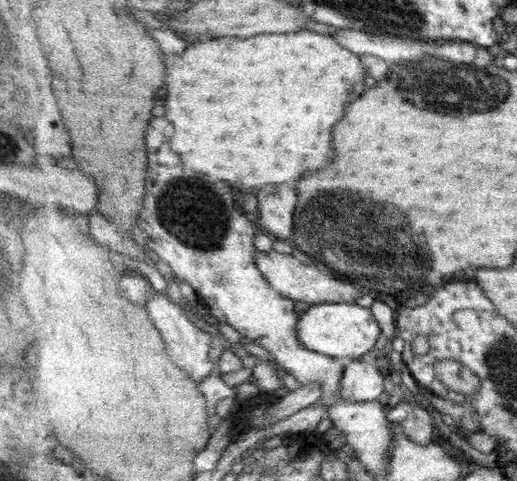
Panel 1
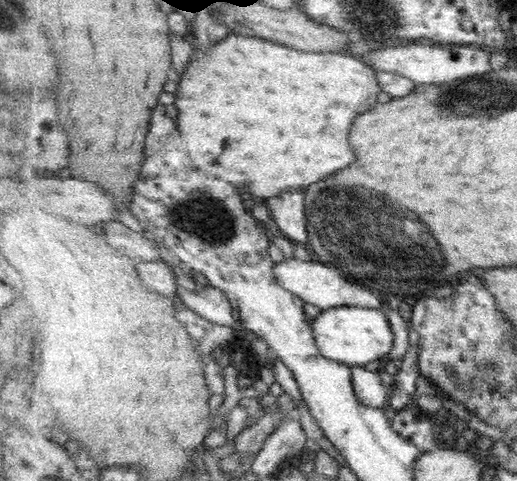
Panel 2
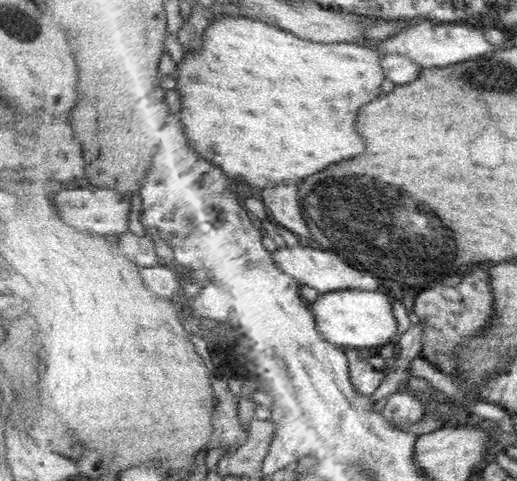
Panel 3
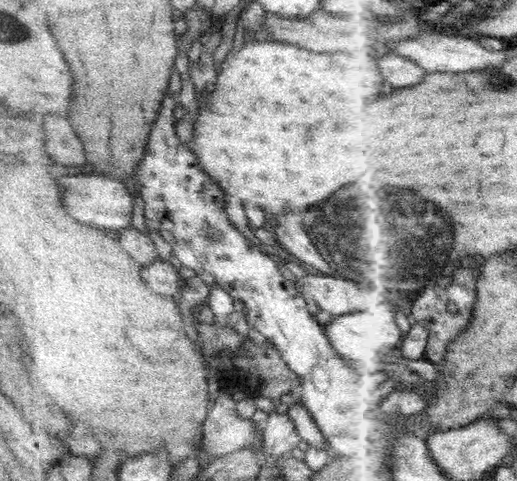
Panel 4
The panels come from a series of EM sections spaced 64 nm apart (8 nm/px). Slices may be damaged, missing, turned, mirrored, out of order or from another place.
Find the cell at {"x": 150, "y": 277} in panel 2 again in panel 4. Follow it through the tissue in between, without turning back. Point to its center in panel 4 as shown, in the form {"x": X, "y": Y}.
{"x": 161, "y": 278}

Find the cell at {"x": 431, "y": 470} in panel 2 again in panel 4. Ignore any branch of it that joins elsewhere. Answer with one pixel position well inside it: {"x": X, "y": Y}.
{"x": 465, "y": 454}

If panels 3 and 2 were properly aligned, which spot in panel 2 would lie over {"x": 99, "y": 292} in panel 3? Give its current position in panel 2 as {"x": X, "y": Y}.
{"x": 97, "y": 284}

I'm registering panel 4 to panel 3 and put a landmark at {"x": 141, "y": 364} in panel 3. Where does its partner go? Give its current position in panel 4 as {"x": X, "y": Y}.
{"x": 136, "y": 363}

